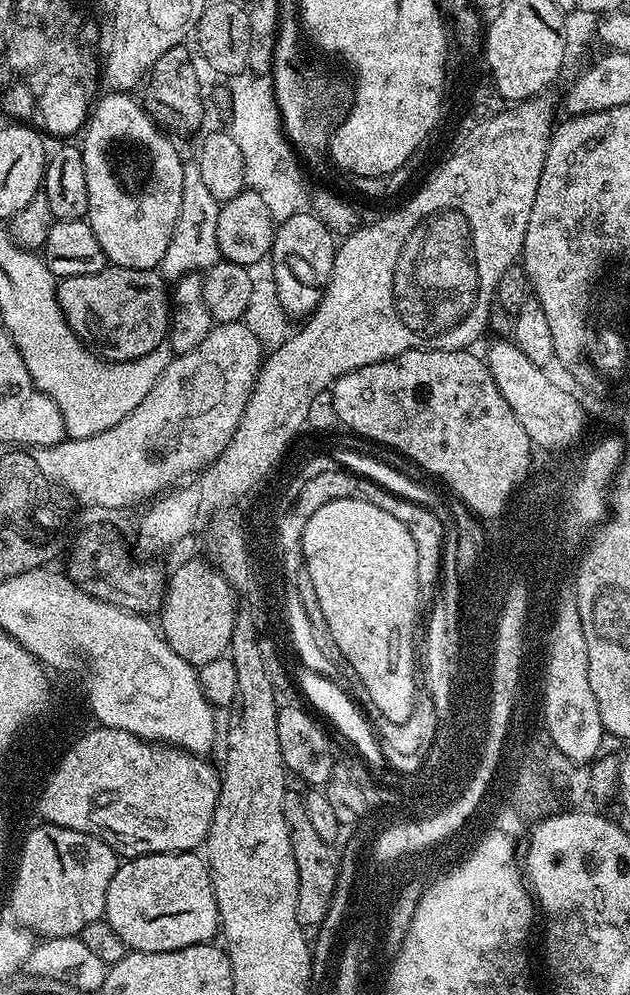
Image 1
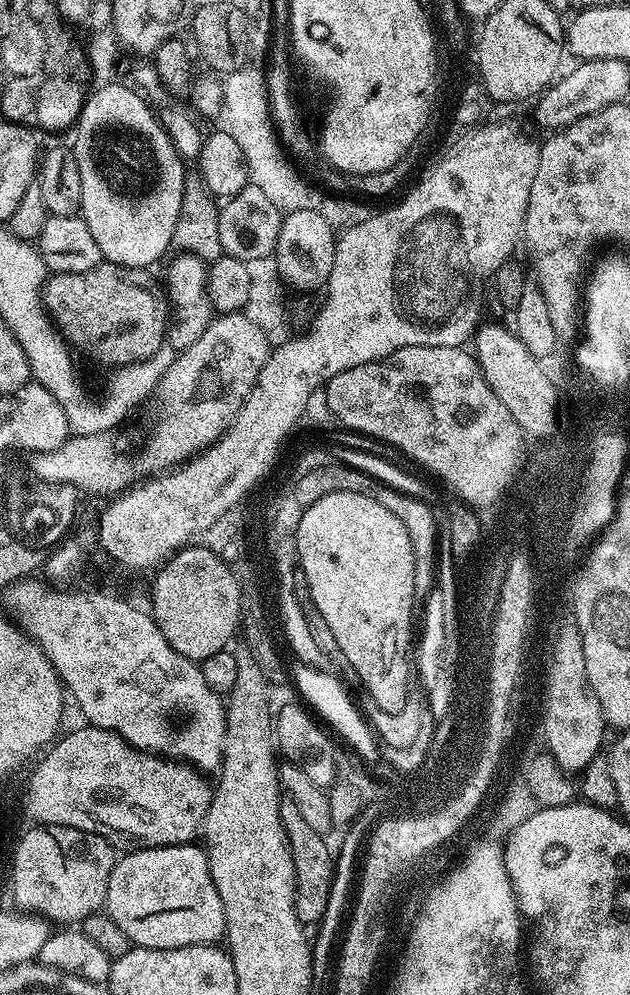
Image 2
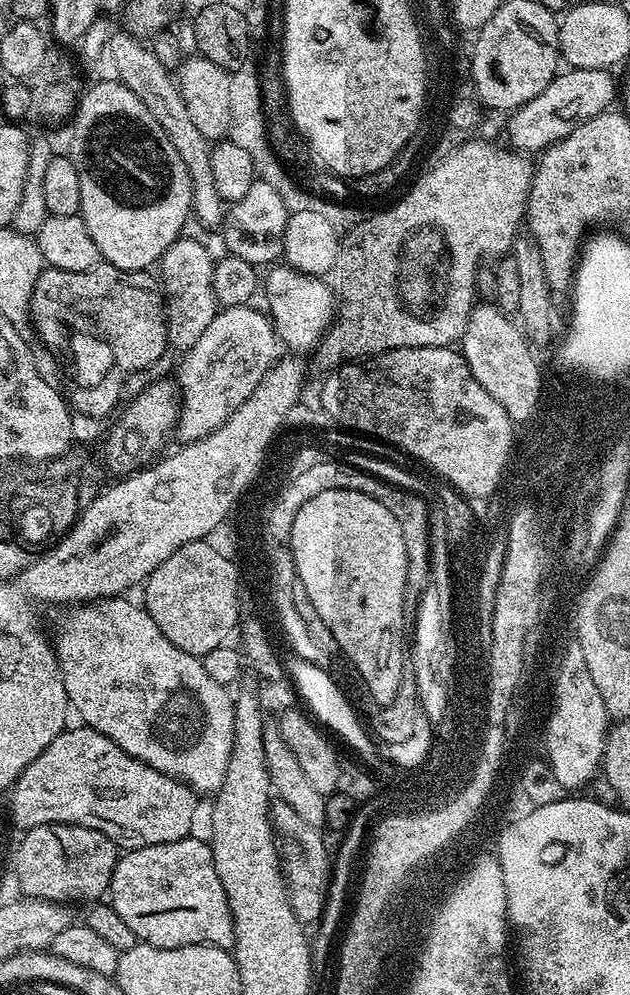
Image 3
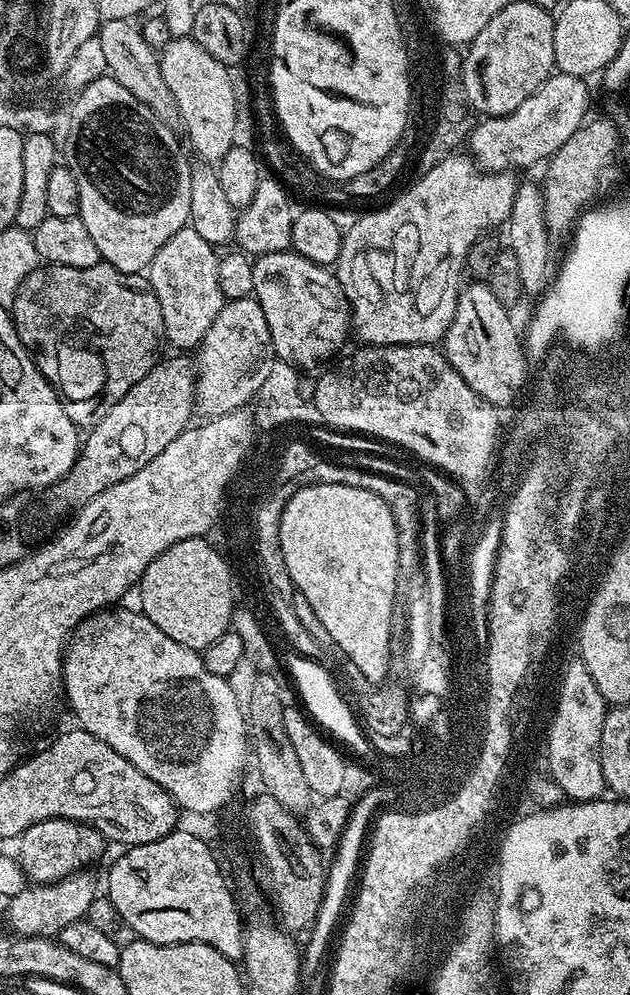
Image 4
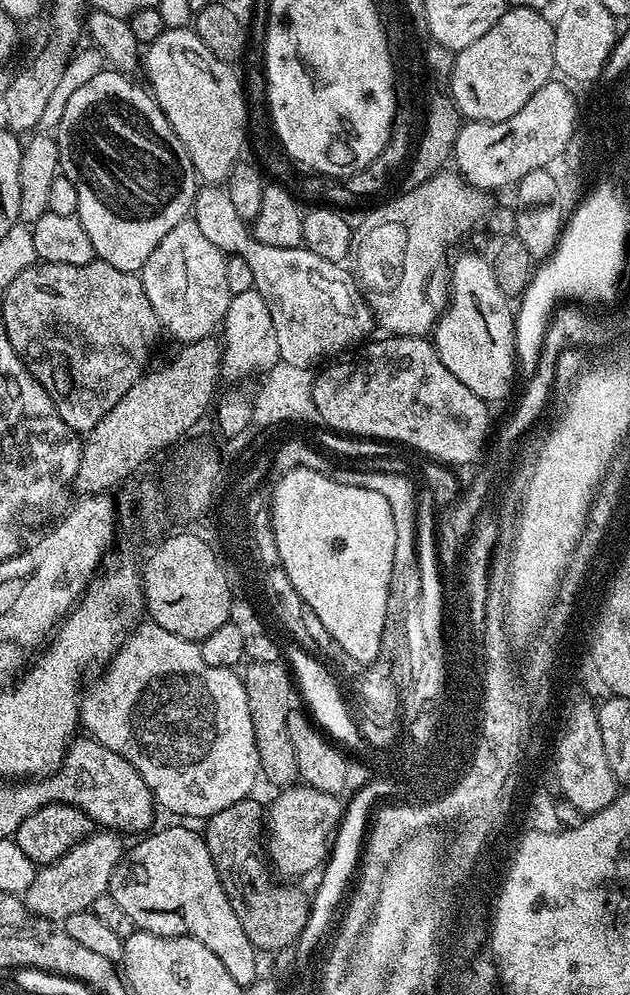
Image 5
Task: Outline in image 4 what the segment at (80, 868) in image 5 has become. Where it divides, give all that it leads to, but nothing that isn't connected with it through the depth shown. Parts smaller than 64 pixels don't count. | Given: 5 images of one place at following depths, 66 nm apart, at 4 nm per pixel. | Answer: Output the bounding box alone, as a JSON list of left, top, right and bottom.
[7,870,98,937]

